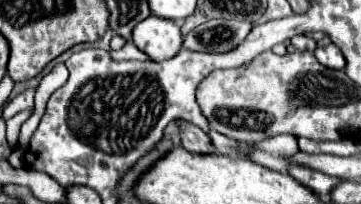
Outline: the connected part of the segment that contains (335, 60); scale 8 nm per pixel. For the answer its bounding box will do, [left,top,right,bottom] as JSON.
[316,46,344,70]

